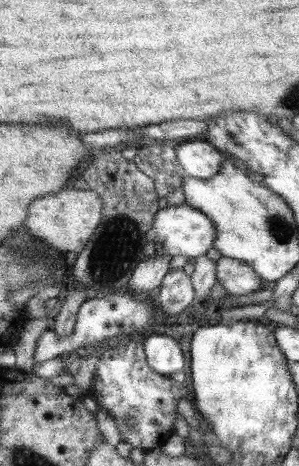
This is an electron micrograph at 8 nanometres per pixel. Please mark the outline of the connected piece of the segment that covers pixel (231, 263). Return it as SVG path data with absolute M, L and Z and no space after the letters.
M221 256L216 264L218 282L230 295L250 296L263 288L265 281L251 264L225 256Z

